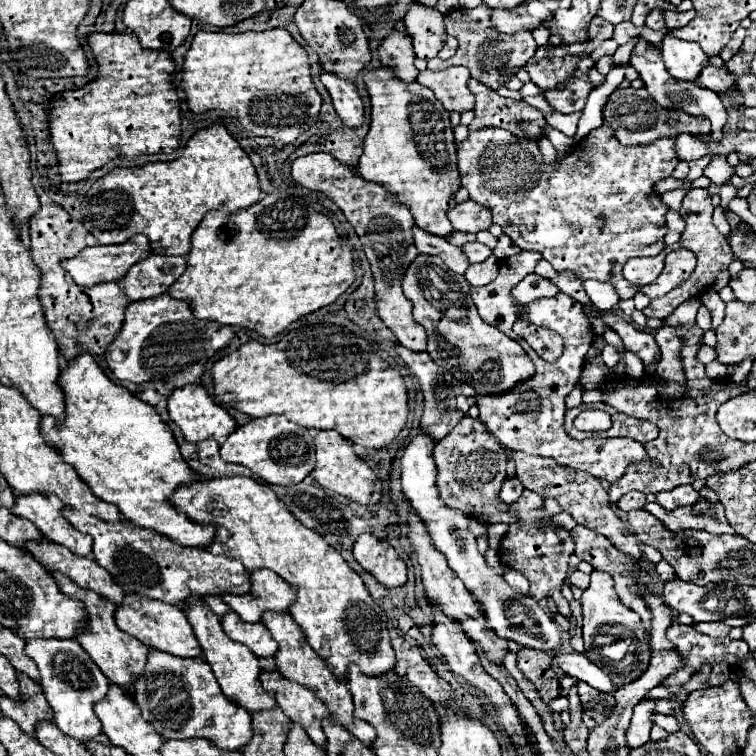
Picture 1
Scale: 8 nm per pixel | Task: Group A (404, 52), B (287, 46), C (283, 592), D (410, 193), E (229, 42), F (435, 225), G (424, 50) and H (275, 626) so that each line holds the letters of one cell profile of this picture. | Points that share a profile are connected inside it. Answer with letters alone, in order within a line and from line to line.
A
B E
C
D F
G
H

